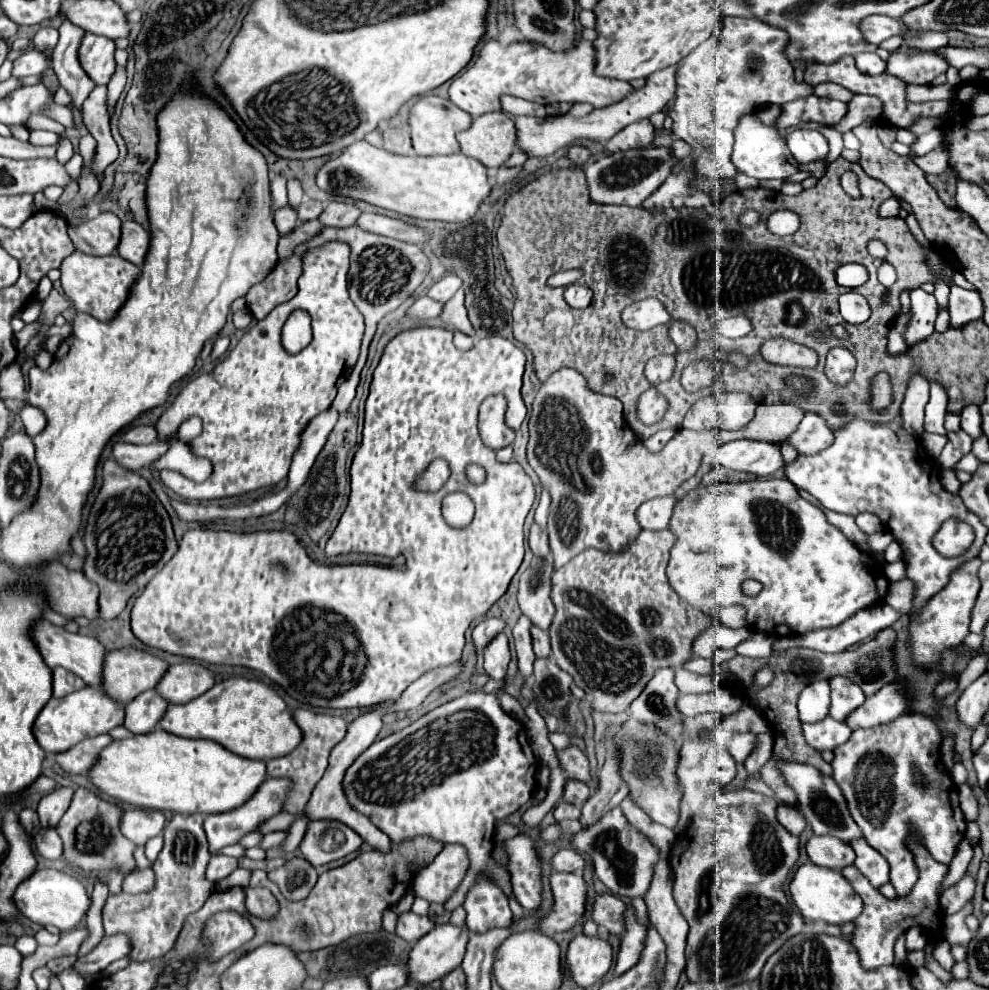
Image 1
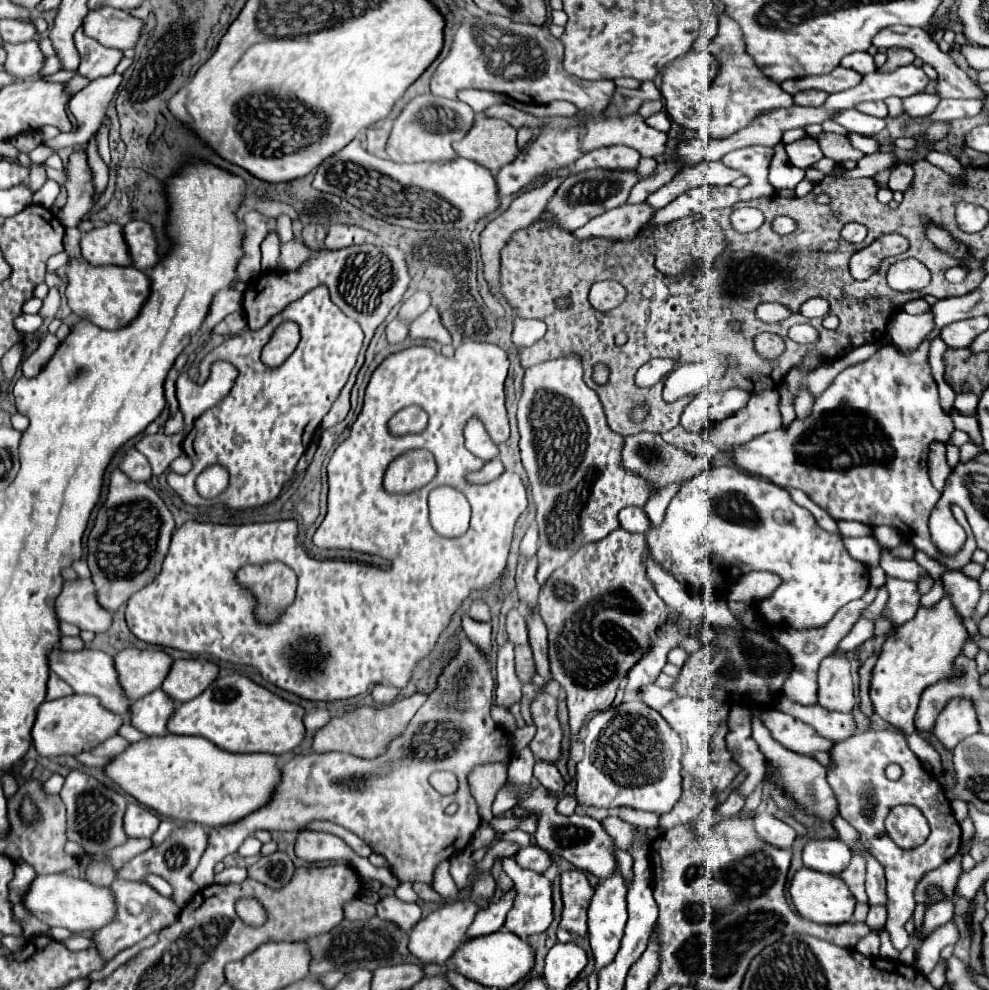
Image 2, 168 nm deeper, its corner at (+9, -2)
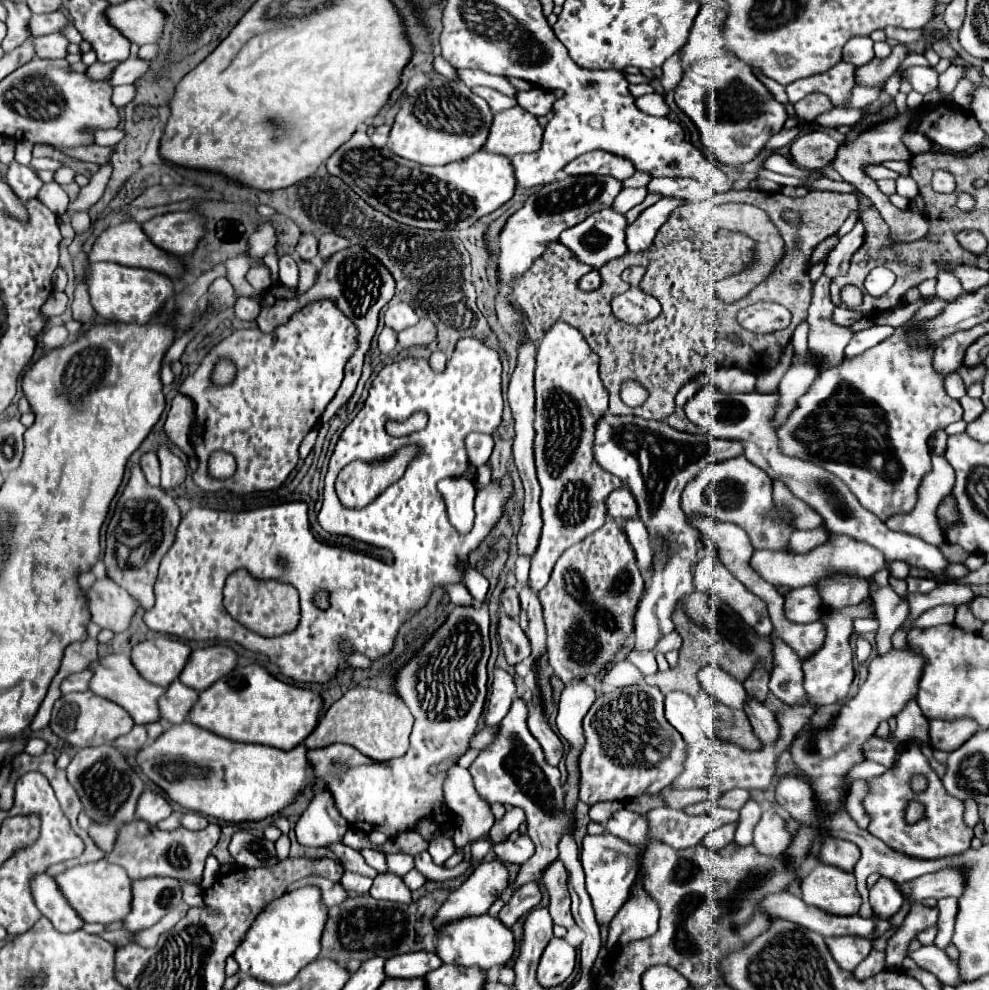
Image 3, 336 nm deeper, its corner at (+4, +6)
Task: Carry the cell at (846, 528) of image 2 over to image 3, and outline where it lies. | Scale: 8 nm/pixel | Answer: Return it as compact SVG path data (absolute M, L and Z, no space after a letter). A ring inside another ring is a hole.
M825 525L811 529L811 531L795 531L789 541L789 551L791 553L809 553L811 549L823 545L829 539L829 535L831 533Z

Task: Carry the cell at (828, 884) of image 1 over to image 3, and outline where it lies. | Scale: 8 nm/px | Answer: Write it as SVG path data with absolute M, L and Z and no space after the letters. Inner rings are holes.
M823 863L801 879L801 897L807 905L835 915L857 915L861 907L855 875Z

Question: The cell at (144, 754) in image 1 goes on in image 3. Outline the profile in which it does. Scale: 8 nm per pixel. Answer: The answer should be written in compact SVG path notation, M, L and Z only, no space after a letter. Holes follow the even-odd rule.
M185 721L163 731L151 745L145 745L137 753L137 767L179 807L219 821L241 823L271 817L299 795L307 773L311 775L305 753L305 745L283 751L229 741Z

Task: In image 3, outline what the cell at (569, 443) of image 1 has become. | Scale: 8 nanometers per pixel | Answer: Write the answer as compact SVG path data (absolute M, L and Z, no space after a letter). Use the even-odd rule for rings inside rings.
M557 323L553 329L549 329L543 339L539 341L537 349L537 369L535 369L535 467L537 467L537 479L541 483L541 509L543 509L543 531L537 545L537 551L531 559L531 573L529 573L529 585L535 591L541 591L551 571L557 563L557 559L565 553L567 547L579 543L589 533L603 527L607 519L607 497L615 491L625 487L625 483L601 469L601 465L595 461L593 455L593 443L595 443L595 431L601 417L607 413L607 389L603 387L599 379L599 357L591 351L583 335L573 329L567 323Z

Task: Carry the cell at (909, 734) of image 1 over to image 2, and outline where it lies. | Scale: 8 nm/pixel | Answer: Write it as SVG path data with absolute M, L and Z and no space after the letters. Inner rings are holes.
M868 731L862 735L852 735L850 739L836 743L830 755L836 767L828 771L828 783L838 799L840 815L854 829L858 829L864 849L870 851L872 857L880 861L880 865L884 865L888 881L888 921L884 929L890 933L894 947L902 951L910 943L904 923L912 917L916 907L914 887L928 871L940 867L958 853L960 825L952 815L950 801L946 799L944 789L932 777L932 773L922 767L920 759L908 749L904 735L898 735L898 731ZM890 763L902 767L902 777L898 781L890 781L884 775L884 769ZM896 805L914 805L928 819L930 837L920 847L906 851L900 849L896 843L890 843L890 837L884 829L884 819Z

